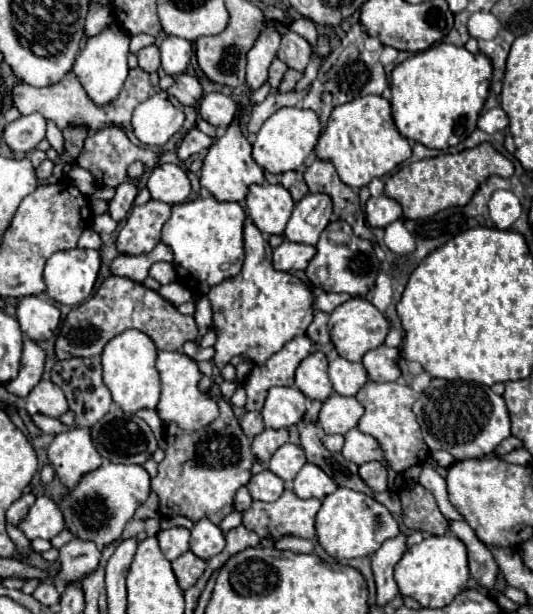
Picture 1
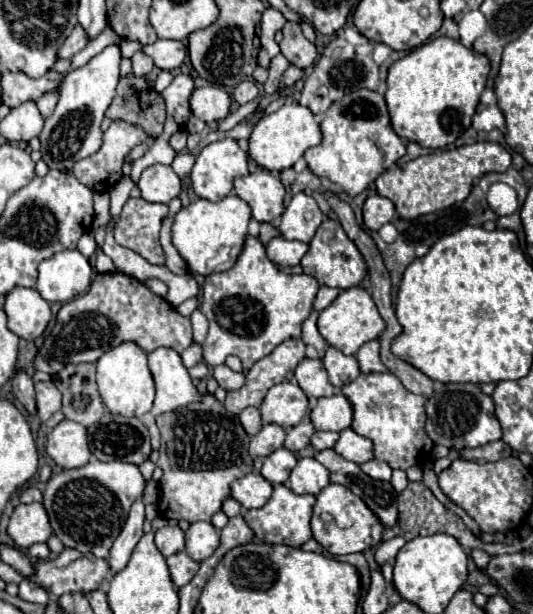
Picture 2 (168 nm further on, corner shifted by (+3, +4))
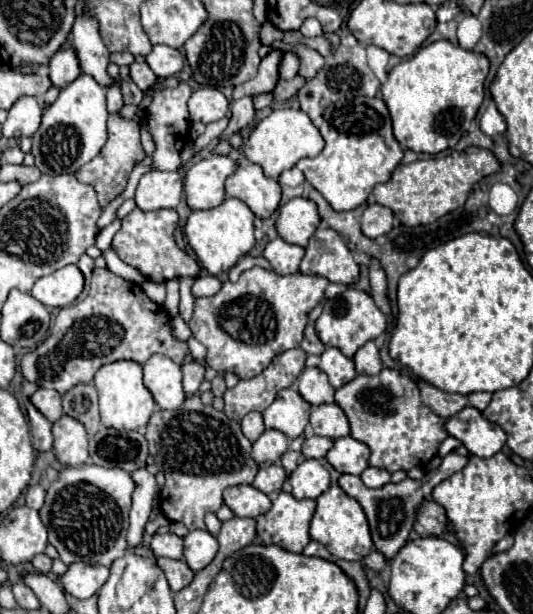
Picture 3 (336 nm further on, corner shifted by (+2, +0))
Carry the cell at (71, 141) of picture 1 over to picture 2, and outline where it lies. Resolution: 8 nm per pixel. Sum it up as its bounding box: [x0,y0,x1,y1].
[40,44,120,170]

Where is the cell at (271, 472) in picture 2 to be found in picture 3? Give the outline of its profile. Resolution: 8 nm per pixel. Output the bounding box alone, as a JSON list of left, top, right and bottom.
[253,464,287,494]

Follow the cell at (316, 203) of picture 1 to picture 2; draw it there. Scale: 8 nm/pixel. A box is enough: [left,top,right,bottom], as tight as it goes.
[280,192,322,242]

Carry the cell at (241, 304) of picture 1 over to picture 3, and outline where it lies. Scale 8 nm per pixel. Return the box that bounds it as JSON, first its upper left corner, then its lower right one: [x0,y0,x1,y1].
[189,266,329,380]

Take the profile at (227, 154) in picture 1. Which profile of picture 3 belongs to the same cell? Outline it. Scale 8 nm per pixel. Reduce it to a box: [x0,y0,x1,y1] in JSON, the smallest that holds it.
[185,154,237,210]

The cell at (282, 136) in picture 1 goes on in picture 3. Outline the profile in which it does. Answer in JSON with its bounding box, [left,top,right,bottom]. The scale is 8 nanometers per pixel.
[243,108,325,178]

